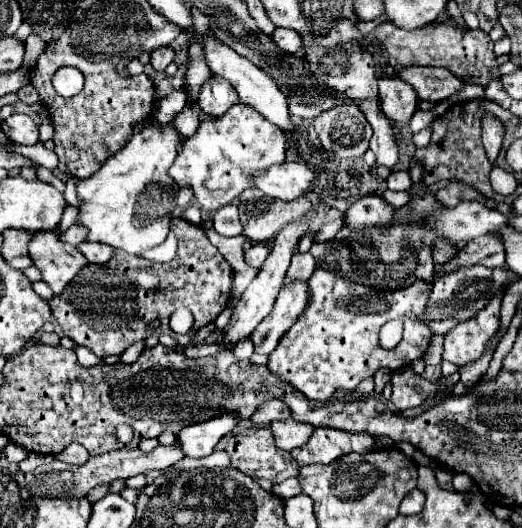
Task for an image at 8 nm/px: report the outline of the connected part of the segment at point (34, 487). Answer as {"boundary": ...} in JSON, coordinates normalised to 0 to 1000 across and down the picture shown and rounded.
{"boundary":[[[335,835],[331,843],[320,847],[297,847],[297,854],[278,858],[270,850],[232,850],[232,854],[213,854],[205,862],[190,862],[190,866],[170,866],[163,881],[144,884],[144,881],[128,881],[117,873],[105,873],[105,888],[98,884],[94,892],[63,892],[52,900],[48,922],[56,926],[56,934],[63,941],[159,941],[167,938],[178,922],[193,919],[193,915],[213,915],[220,907],[247,907],[262,896],[282,896],[289,888],[320,888],[328,881],[335,881],[339,873],[347,873],[351,850],[343,847],[343,835]]]}

